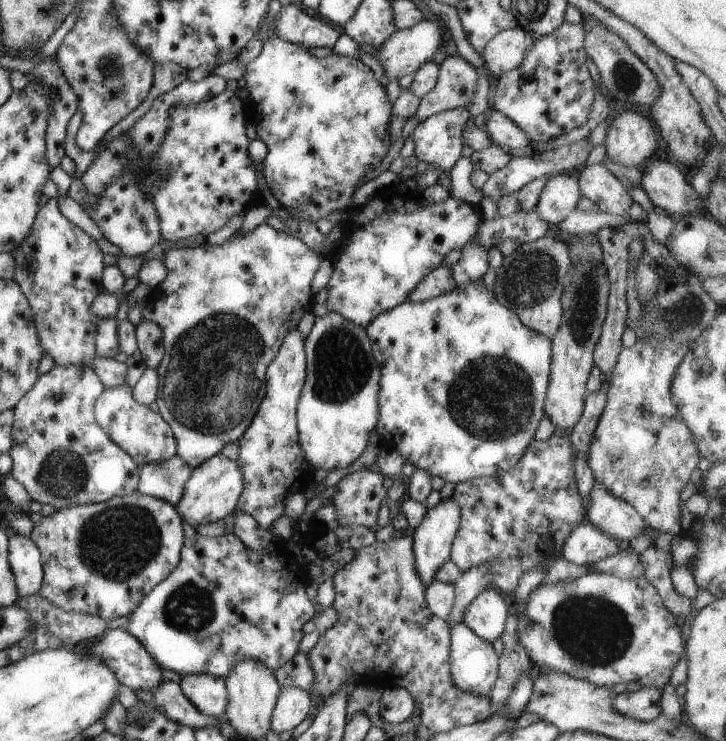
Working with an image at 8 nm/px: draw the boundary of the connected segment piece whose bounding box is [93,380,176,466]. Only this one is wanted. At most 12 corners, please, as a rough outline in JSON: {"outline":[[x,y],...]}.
{"outline":[[104,387],[95,423],[135,465],[176,455],[171,428],[133,399]]}

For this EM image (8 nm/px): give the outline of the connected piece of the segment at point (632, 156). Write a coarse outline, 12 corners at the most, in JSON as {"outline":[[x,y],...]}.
{"outline":[[623,110],[605,122],[605,159],[643,167],[651,119]]}

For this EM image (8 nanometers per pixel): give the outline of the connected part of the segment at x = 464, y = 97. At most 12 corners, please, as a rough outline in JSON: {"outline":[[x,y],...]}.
{"outline":[[445,56],[436,84],[411,117],[419,122],[465,107],[477,72],[461,56]]}

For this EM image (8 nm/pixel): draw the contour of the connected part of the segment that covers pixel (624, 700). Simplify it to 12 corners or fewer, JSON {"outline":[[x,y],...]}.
{"outline":[[659,690],[614,694],[611,706],[625,718],[647,722],[661,711]]}

